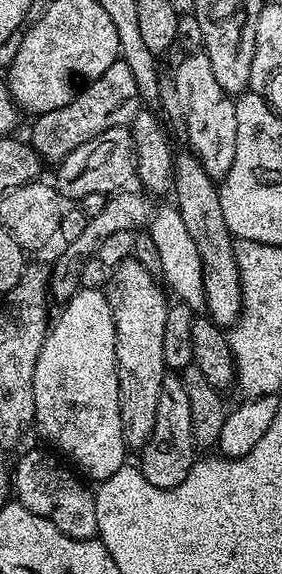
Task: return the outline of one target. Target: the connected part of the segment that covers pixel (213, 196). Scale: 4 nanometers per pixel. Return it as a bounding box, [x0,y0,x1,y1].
[173,152,241,328]

